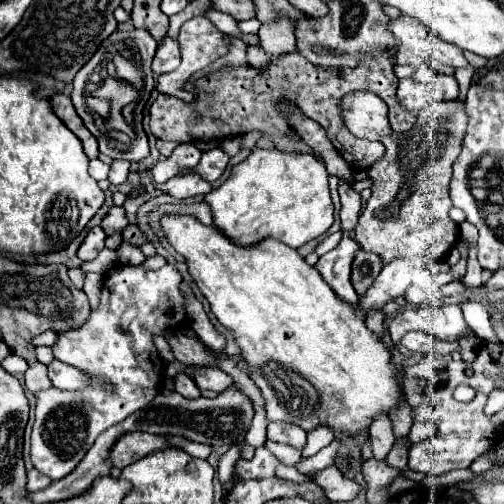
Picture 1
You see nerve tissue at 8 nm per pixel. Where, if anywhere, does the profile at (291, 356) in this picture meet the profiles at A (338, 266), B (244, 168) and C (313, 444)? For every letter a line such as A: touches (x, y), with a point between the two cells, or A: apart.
A: touches (331, 287)
B: touches (252, 243)
C: touches (324, 424)

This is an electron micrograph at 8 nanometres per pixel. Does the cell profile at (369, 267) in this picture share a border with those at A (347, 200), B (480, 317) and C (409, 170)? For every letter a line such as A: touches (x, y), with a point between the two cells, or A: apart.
A: apart
B: apart
C: touches (373, 253)

